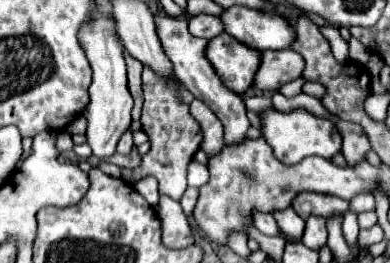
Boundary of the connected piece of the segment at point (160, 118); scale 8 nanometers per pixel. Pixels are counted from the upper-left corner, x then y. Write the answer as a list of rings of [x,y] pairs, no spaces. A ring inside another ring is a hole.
[[[143,66],[143,94],[145,102],[141,124],[145,134],[149,136],[151,150],[143,156],[143,164],[139,168],[133,168],[133,184],[145,178],[145,174],[155,176],[159,180],[159,192],[171,196],[173,200],[179,200],[187,190],[187,164],[193,160],[203,142],[201,126],[191,116],[189,106],[177,98],[177,88],[173,86],[173,82],[167,82],[167,78],[159,76],[149,66]]]

